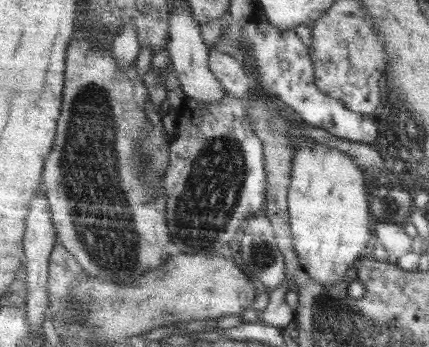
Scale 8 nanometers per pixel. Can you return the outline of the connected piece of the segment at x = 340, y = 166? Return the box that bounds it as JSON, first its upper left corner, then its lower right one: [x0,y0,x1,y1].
[288,142,370,284]

